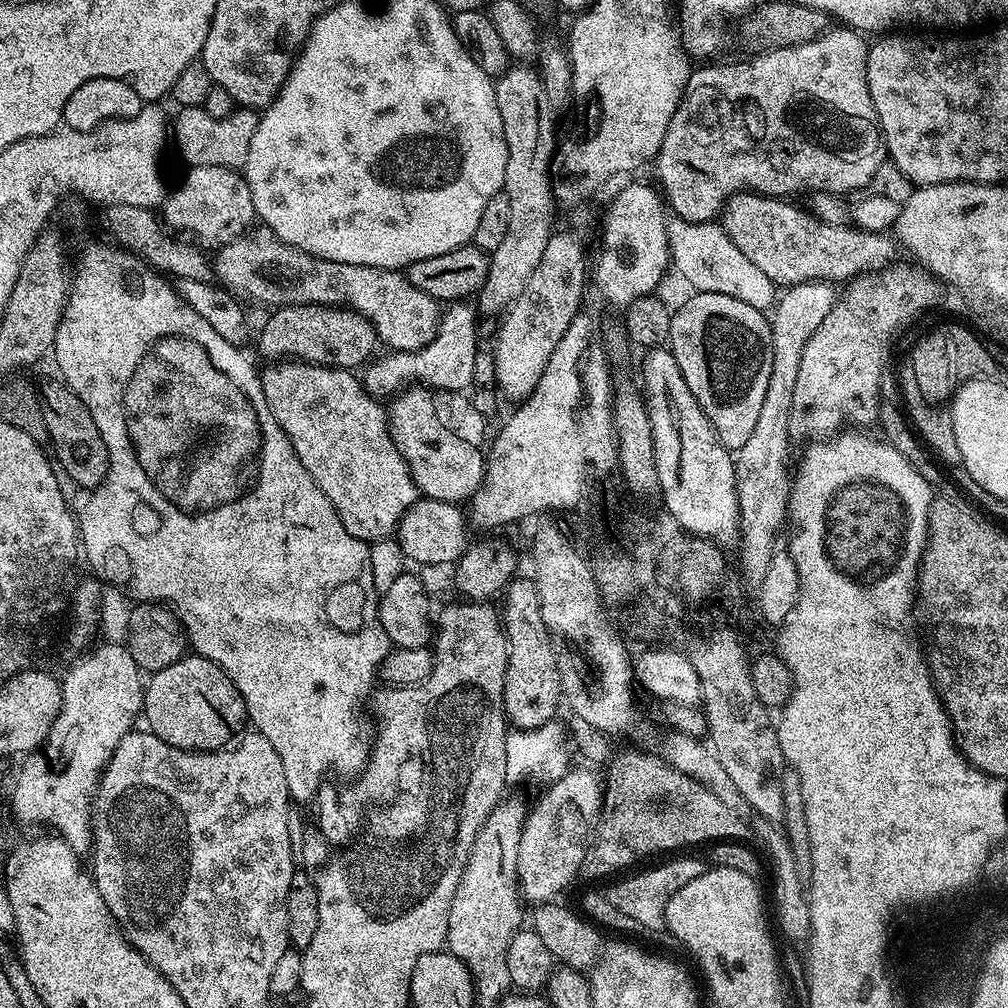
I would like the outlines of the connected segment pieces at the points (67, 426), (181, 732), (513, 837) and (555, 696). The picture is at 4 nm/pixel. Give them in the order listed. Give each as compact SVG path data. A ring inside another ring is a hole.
M59 378L39 385L38 395L48 431L47 443L56 451L54 460L59 471L83 490L96 488L108 472L108 451L102 442L102 434L98 434L98 426L94 426L94 418L90 418L90 410L86 410L82 398L78 398L78 394Z
M185 654L181 656L178 662L174 662L174 666L166 666L166 670L158 670L147 677L146 687L144 689L144 706L142 709L143 719L148 719L148 724L146 724L147 731L152 732L162 742L166 742L175 748L180 748L184 752L219 752L220 749L229 747L233 743L237 733L245 727L243 724L246 724L247 715L248 711L242 702L242 694L238 694L238 686L234 686L232 679L217 664L210 662L210 658L202 658L195 654Z
M504 798L497 803L496 808L489 813L483 826L476 832L472 849L468 851L468 861L462 870L462 878L454 890L454 898L448 911L447 951L454 953L470 970L472 986L477 1001L484 1004L497 1005L505 993L512 988L510 970L506 970L506 950L508 942L514 933L521 931L520 900L522 893L518 887L516 871L518 870L518 842L524 829L526 804L520 800Z
M530 578L520 579L513 579L502 593L502 627L508 639L504 715L513 729L527 730L551 724L557 719L556 707L562 704L562 693L558 662L546 622L542 622L542 606L538 606L538 590Z

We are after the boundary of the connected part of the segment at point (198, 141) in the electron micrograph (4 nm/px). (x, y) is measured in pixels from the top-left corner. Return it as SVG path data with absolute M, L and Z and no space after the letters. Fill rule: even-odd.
M203 106L198 108L180 108L170 128L170 136L176 139L176 148L180 156L191 167L220 166L243 169L246 154L250 154L250 138L258 130L259 115L253 109L237 107L226 118L210 118Z

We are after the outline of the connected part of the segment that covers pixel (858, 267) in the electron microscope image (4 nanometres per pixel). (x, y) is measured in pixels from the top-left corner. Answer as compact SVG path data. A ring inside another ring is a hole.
M741 190L736 192L733 196L725 200L722 207L722 227L724 232L729 236L734 246L738 248L754 265L758 266L766 274L767 278L772 280L776 286L791 286L794 284L814 284L817 282L827 282L833 286L839 285L839 280L843 282L851 281L853 278L861 275L866 271L875 270L881 266L887 266L897 259L898 253L897 245L894 243L893 237L888 234L881 234L878 232L867 232L865 228L858 228L855 226L826 226L826 222L822 222L817 216L812 215L811 212L805 210L803 207L795 208L787 199L777 198L775 196L762 196L759 192L751 190Z

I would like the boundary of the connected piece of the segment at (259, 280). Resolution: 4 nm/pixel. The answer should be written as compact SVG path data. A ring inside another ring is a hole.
M249 231L236 241L223 245L217 251L220 253L217 254L216 260L214 256L215 279L237 297L249 296L252 300L272 304L273 309L295 304L330 304L334 308L353 308L372 323L377 341L381 345L389 344L388 348L393 353L417 352L435 338L436 327L440 325L442 315L441 305L430 294L422 294L422 290L410 283L403 271L378 266L358 266L350 262L330 262L292 248L289 244L283 244L273 232L256 231Z

